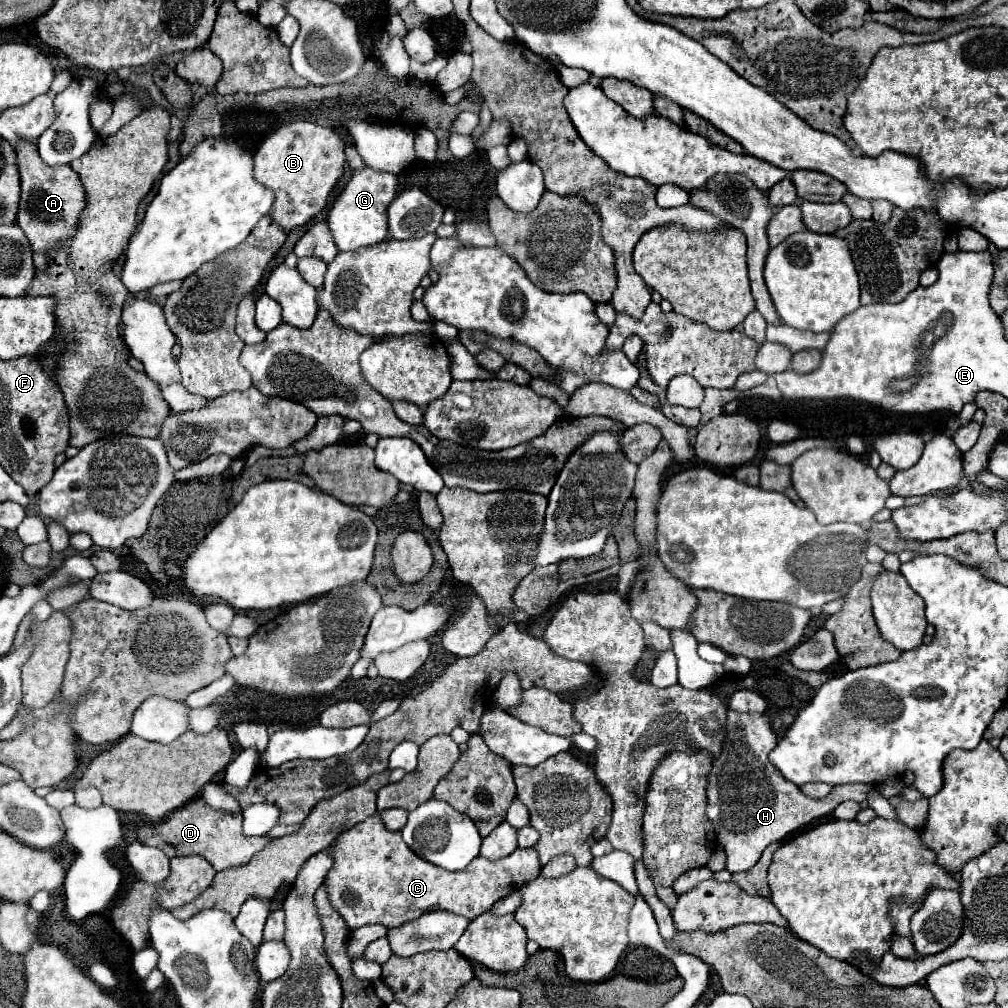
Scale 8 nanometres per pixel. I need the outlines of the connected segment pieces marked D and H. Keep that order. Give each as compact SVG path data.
M193 799L153 827L153 835L145 837L141 843L161 849L169 859L179 855L201 855L213 865L215 871L223 871L227 867L247 863L269 841L271 839L267 837L245 837L241 831L241 813L217 811L203 803L203 799Z
M735 711L727 713L727 739L723 745L723 753L717 761L713 761L711 773L709 773L709 785L707 785L707 817L715 827L717 839L721 841L725 853L727 853L727 871L737 873L737 871L749 871L761 857L763 849L769 843L785 839L789 833L795 833L797 829L805 827L813 819L825 817L831 813L839 803L851 799L851 801L865 801L867 791L871 785L835 785L833 791L825 799L811 799L799 791L797 785L789 783L779 775L779 771L769 763L767 755L775 747L777 737L771 729L769 717L767 715L737 715Z

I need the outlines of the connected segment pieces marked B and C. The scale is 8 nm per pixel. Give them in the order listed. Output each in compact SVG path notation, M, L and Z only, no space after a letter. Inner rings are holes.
M297 121L279 127L251 153L255 179L275 193L275 203L269 215L277 225L291 231L325 209L333 185L343 175L343 149L345 143L333 129L309 121Z
M371 815L367 821L343 831L329 849L333 865L323 885L327 889L329 903L345 919L349 929L371 923L391 929L433 909L445 909L455 915L475 919L489 911L495 901L535 879L541 871L537 851L533 847L517 847L503 859L489 861L479 855L463 871L445 873L413 855L413 851L401 839L401 833L387 831L379 815Z

